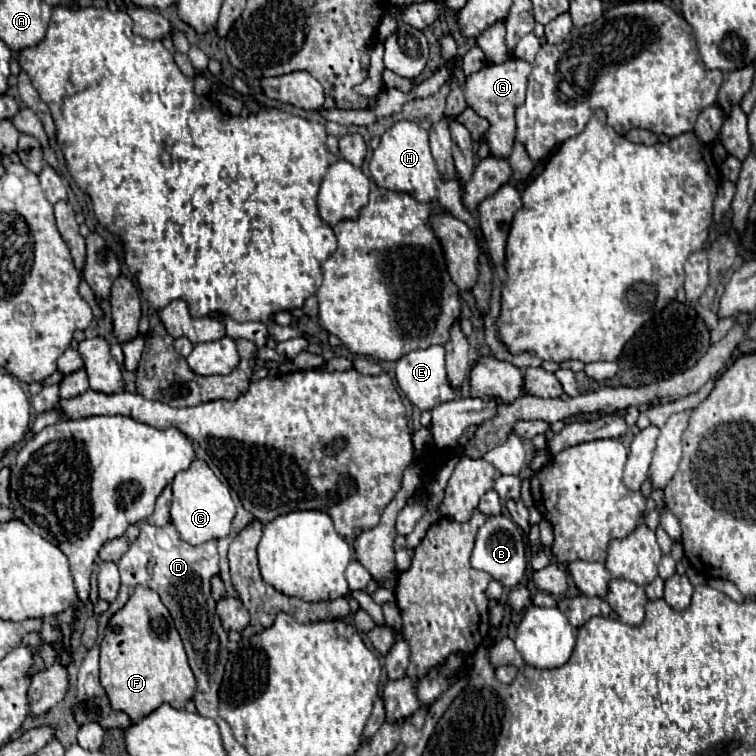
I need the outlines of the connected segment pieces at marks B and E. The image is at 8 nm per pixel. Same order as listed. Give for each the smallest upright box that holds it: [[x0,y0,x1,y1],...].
[[472,515,526,589],[396,345,456,411]]

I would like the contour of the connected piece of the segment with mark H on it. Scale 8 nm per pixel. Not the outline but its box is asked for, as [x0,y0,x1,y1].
[370,121,478,229]

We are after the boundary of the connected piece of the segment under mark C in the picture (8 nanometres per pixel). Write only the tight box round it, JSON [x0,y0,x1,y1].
[172,459,236,543]

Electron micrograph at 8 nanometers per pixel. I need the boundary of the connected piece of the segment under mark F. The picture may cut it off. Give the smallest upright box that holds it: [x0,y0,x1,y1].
[99,587,196,721]

